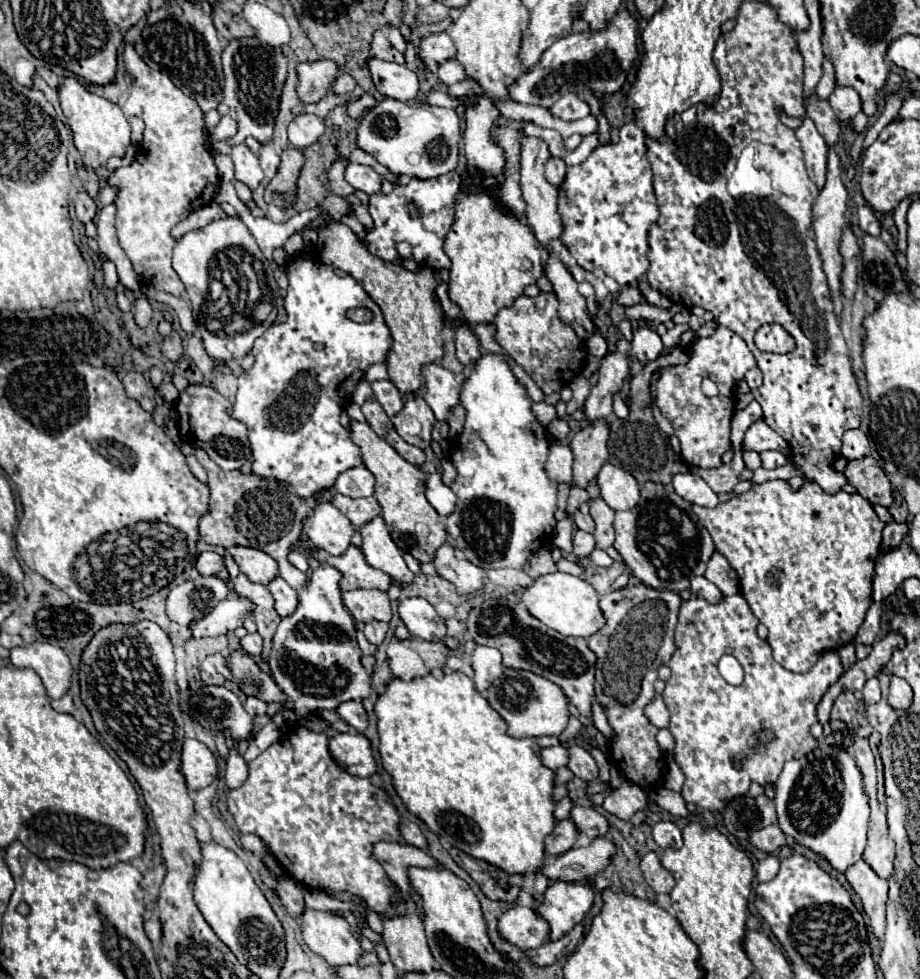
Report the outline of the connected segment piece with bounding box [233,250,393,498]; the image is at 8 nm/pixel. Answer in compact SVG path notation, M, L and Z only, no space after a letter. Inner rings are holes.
M315 250L313 252L307 252L307 254L299 254L295 256L287 268L287 278L289 278L289 288L287 288L287 296L285 296L285 310L287 310L287 320L281 322L281 324L273 324L271 328L265 330L263 336L259 336L253 344L253 350L251 354L255 356L255 364L251 366L251 370L243 372L239 376L239 390L237 390L237 400L233 404L233 416L241 422L247 424L249 428L249 440L251 440L251 448L253 448L253 474L257 476L263 476L263 478L275 478L275 480L283 480L287 484L291 484L295 488L295 492L301 496L301 498L311 498L315 492L323 490L323 488L333 488L337 476L349 468L355 468L355 466L361 466L363 460L361 460L361 450L359 446L353 444L353 440L349 438L349 432L341 426L339 422L339 416L341 412L349 406L347 400L351 400L351 394L355 390L355 386L359 384L359 380L365 376L365 370L371 366L371 364L383 364L387 362L387 352L393 344L393 338L391 338L391 332L387 330L387 324L385 324L385 318L383 318L383 312L381 312L379 306L369 298L363 287L351 276L344 277L337 276L331 266L327 264L315 264ZM351 308L367 308L373 312L373 320L371 322L353 322L347 318L347 312ZM313 344L323 344L321 350L315 350Z

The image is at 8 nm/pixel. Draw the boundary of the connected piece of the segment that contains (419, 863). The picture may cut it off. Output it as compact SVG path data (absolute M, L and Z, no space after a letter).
M377 842L373 848L373 856L379 860L379 864L385 868L387 876L399 886L401 892L407 892L417 906L421 906L421 896L409 888L409 868L437 868L437 860L409 844L397 844L397 842Z

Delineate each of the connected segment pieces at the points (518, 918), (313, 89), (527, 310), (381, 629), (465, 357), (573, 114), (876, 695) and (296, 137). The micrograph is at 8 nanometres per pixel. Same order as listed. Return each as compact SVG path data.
M515 906L499 918L499 932L515 946L529 950L549 940L549 924L533 908Z
M317 60L317 62L301 62L297 64L299 84L297 92L303 102L319 102L331 88L333 80L339 76L337 64L333 60Z
M541 292L535 298L519 296L509 308L501 308L497 318L497 340L503 350L533 378L533 382L545 392L553 394L577 378L583 370L587 348L579 336L559 318L557 298L549 292Z
M377 620L367 622L365 628L363 628L363 634L367 636L367 640L369 640L371 644L375 644L375 646L379 646L379 644L385 640L387 632L389 632L389 624L385 624L385 622L377 622Z
M461 324L455 332L455 346L457 346L457 358L463 366L467 364L473 364L479 356L481 356L481 346L479 346L479 340L477 336L473 334L471 326L469 324Z
M567 94L563 98L559 98L551 108L549 112L561 120L579 120L579 118L585 118L589 114L589 106L579 100L579 96L575 94Z
M871 678L865 682L865 688L863 688L863 700L865 704L875 704L881 700L881 690L879 690L879 682L877 678Z
M299 114L289 124L289 142L295 148L307 148L325 132L323 120L319 120L315 114Z

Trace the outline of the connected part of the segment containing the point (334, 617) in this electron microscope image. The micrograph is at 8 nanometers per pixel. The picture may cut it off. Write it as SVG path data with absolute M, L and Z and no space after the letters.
M319 564L319 568L313 570L305 588L299 590L297 610L291 616L281 620L275 632L275 638L273 638L269 668L271 668L273 680L277 682L277 686L293 700L295 704L293 712L297 718L309 718L319 708L335 710L341 702L363 700L371 694L371 678L369 678L369 672L361 664L363 654L355 640L357 630L353 624L353 616L349 616L349 610L345 608L341 600L339 580L341 580L341 572L337 572L337 568L329 564Z

